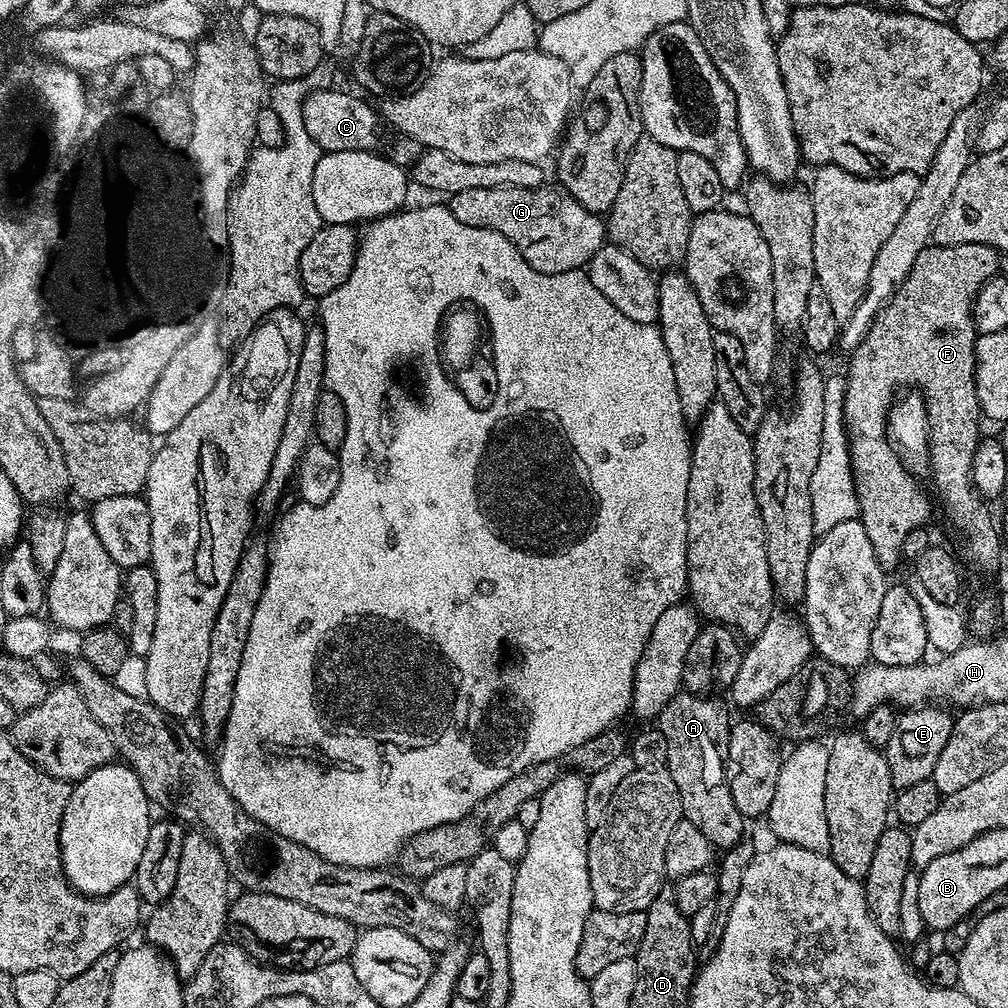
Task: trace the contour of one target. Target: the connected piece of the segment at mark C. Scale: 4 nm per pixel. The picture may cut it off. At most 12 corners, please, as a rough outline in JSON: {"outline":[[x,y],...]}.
{"outline":[[332,86],[302,106],[321,153],[376,152],[381,113]]}

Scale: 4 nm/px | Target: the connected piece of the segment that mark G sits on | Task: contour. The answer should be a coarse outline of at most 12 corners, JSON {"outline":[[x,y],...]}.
{"outline":[[559,186],[451,193],[542,274],[583,269],[606,224]]}

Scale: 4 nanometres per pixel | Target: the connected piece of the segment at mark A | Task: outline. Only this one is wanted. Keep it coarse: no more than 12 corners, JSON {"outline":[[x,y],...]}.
{"outline":[[681,690],[661,711],[666,771],[689,820],[727,850],[730,798],[728,712]]}

